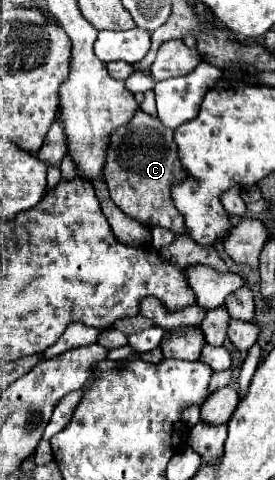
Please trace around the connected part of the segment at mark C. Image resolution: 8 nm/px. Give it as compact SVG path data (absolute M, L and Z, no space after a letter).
M138 108L134 118L126 126L112 132L112 138L106 150L104 176L106 176L112 202L124 214L136 218L146 226L162 226L174 232L176 236L186 232L184 218L176 210L170 198L170 188L186 180L188 174L180 166L172 130L168 130L166 126L160 126L158 118Z

